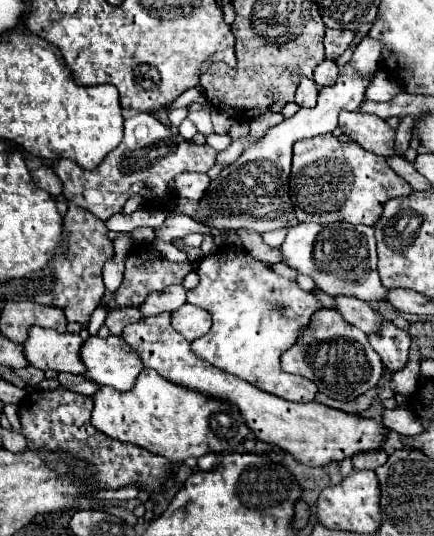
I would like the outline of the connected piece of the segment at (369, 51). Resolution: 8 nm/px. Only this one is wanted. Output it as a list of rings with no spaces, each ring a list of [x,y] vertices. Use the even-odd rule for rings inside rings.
[[[365,37],[365,39],[357,45],[357,49],[355,49],[353,59],[351,59],[351,65],[353,65],[361,75],[371,75],[371,73],[377,69],[381,51],[383,51],[383,43],[377,43],[375,39]]]

